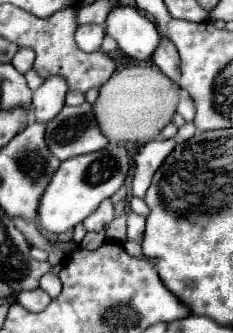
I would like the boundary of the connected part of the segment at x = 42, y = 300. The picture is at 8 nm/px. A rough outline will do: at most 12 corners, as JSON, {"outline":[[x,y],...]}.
{"outline":[[40,288],[23,291],[17,302],[31,312],[43,311],[51,300]]}

